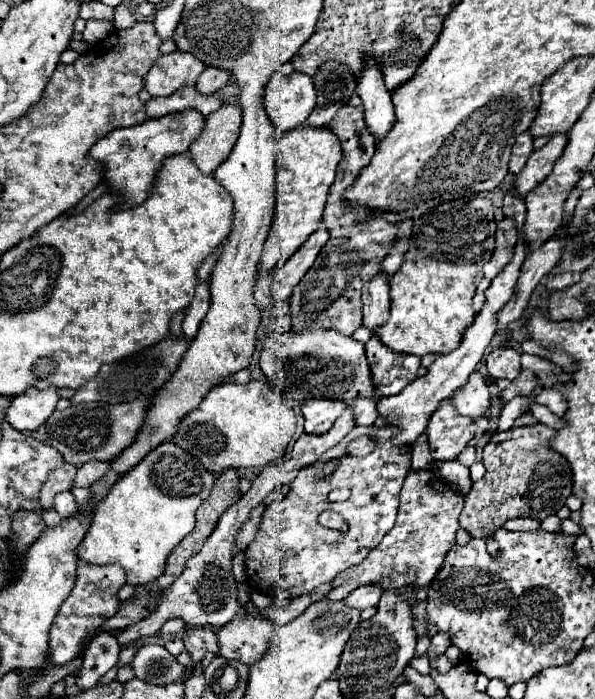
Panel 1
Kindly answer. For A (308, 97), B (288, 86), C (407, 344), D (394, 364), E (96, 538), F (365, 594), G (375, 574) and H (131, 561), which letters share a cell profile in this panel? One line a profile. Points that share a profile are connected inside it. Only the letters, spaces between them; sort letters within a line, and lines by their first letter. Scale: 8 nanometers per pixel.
A B
C
D
E H
F
G

